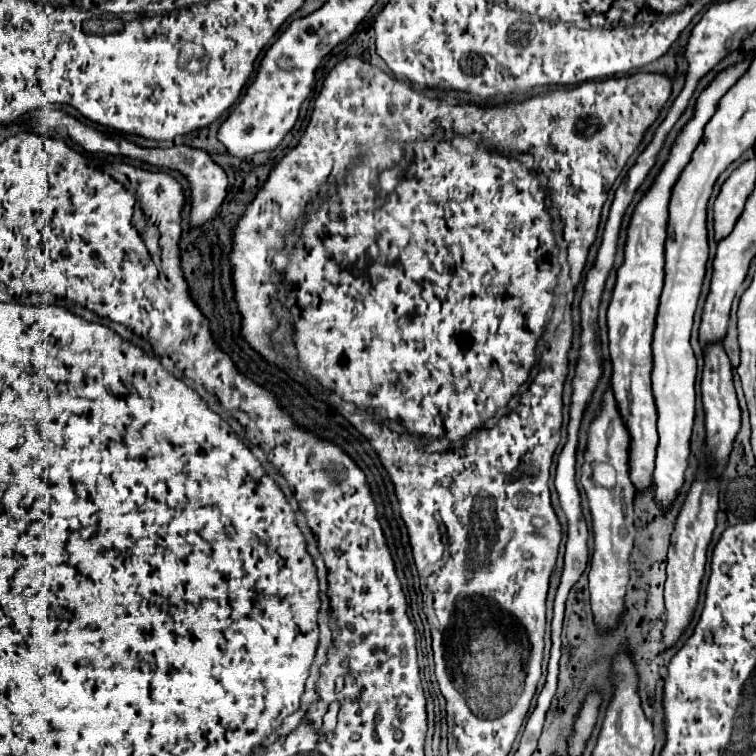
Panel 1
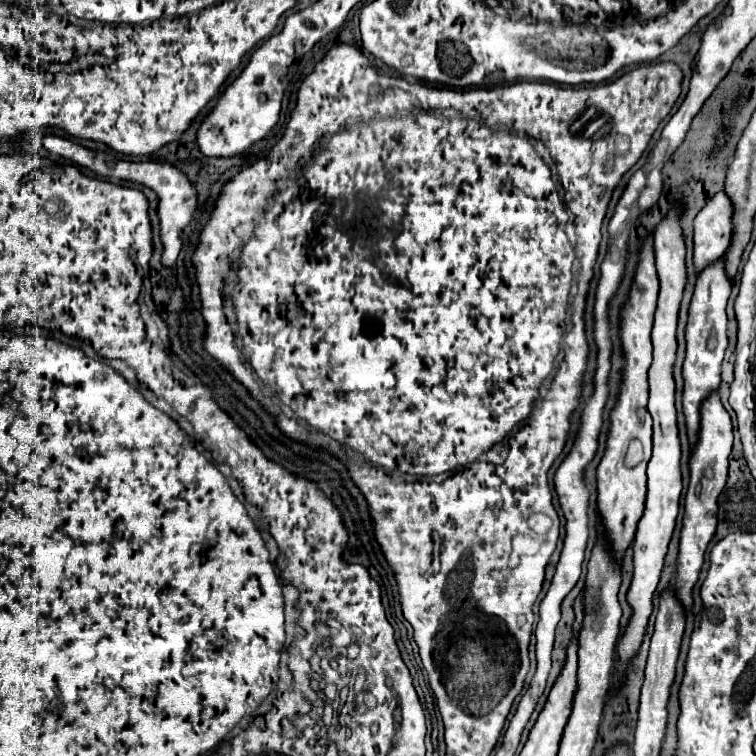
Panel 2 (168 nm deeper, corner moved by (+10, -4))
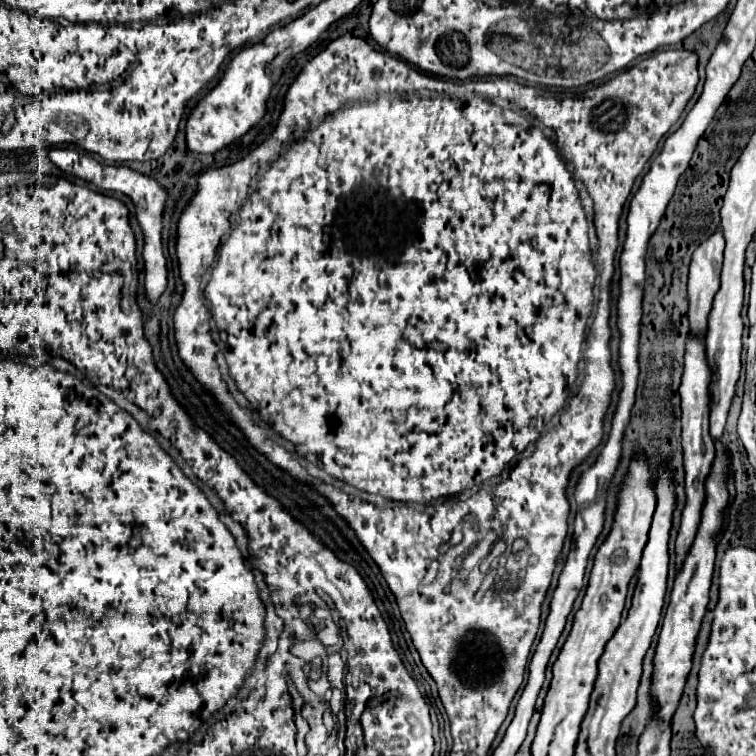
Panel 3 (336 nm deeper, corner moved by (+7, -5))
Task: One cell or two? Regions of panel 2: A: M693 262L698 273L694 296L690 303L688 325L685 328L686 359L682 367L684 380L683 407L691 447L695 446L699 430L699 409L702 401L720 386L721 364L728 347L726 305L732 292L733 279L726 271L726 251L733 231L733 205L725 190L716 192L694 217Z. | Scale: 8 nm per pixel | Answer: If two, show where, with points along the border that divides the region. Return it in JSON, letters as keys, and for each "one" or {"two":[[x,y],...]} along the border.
{"A":{"two":[[724,255],[712,260],[698,273]]}}

